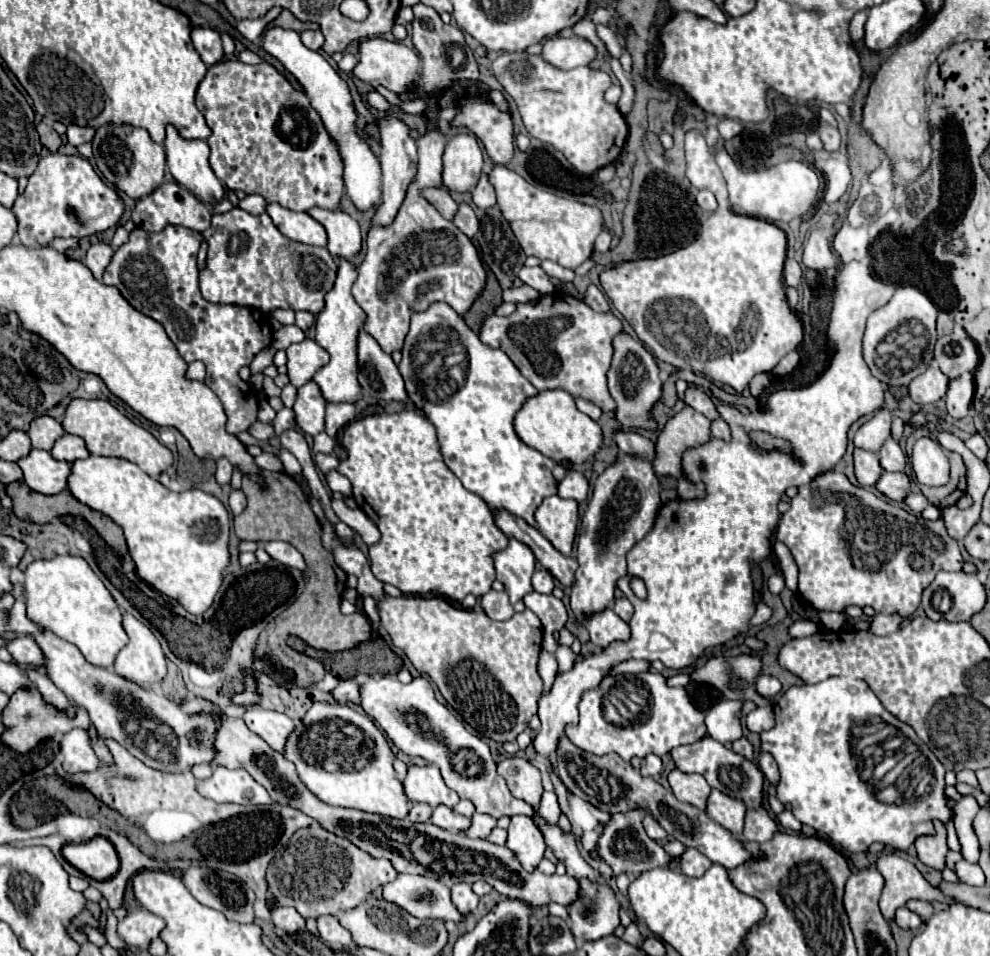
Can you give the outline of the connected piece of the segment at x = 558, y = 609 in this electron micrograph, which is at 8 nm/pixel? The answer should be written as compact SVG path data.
M530 592L524 598L524 604L528 610L532 610L543 626L543 642L542 648L550 653L555 653L558 643L553 637L553 632L562 630L568 612L564 608L564 604L554 598L552 594L540 594L540 592Z

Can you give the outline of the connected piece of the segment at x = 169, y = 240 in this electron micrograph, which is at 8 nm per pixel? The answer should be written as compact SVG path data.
M170 226L162 232L146 232L134 228L130 240L116 248L110 264L104 270L102 282L120 290L120 294L138 312L160 322L184 358L184 362L202 360L206 366L204 384L220 398L228 416L226 430L238 434L248 430L256 422L258 402L248 402L250 386L240 380L238 370L248 366L254 356L270 346L272 326L266 314L250 308L230 308L210 304L202 298L196 276L196 252L202 246L204 236L200 232Z

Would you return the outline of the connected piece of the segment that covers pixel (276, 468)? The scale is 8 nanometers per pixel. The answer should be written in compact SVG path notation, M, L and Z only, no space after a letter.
M262 454L262 456L258 456L256 464L262 466L262 468L266 468L266 470L270 470L270 472L282 472L284 470L280 456L274 456L274 454Z

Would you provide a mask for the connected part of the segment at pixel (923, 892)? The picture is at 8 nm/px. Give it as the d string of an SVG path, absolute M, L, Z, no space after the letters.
M880 856L874 868L886 878L886 886L880 898L882 916L892 922L896 908L906 906L908 900L940 900L946 904L954 904L958 900L946 896L938 886L932 886L908 860L900 856Z

